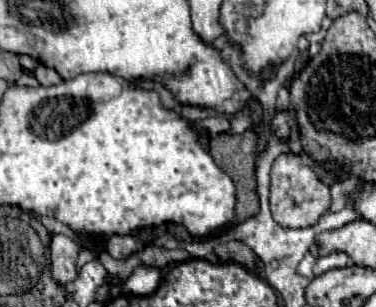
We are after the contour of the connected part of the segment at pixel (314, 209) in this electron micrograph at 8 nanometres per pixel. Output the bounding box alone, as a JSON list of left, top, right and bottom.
[270,153,330,227]

